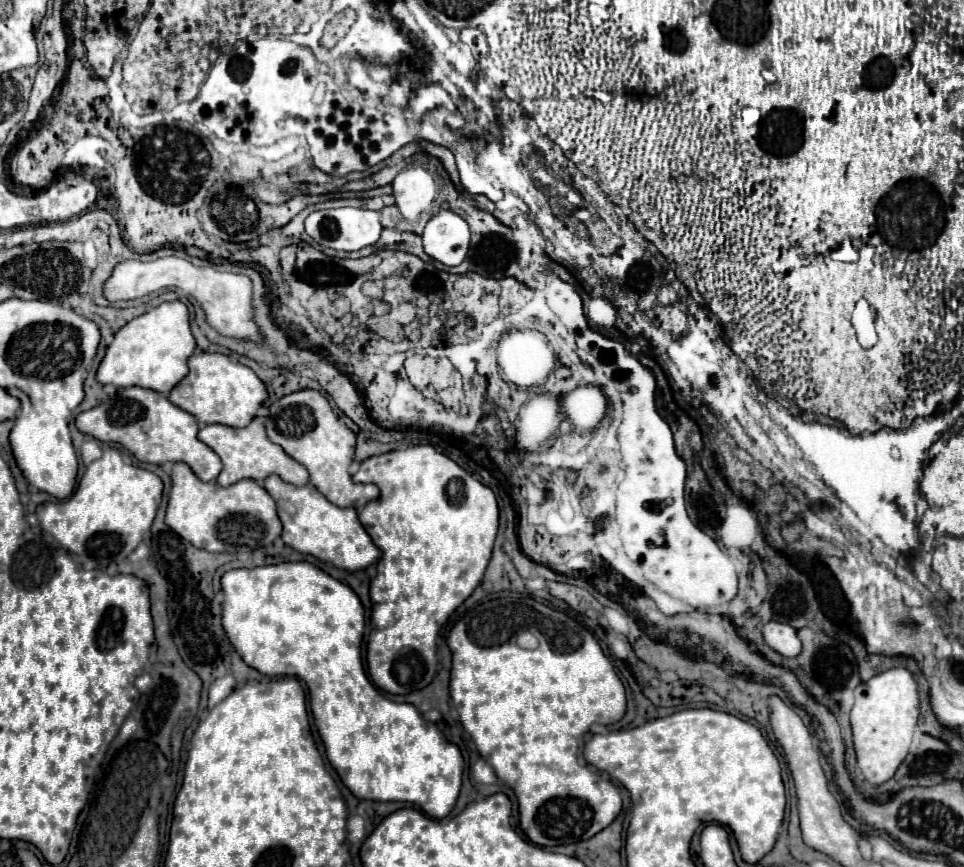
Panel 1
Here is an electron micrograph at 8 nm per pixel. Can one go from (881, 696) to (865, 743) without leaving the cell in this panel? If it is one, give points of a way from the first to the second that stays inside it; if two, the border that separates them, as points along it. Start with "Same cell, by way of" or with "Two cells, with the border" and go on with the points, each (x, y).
Same cell, by way of (864, 743)

